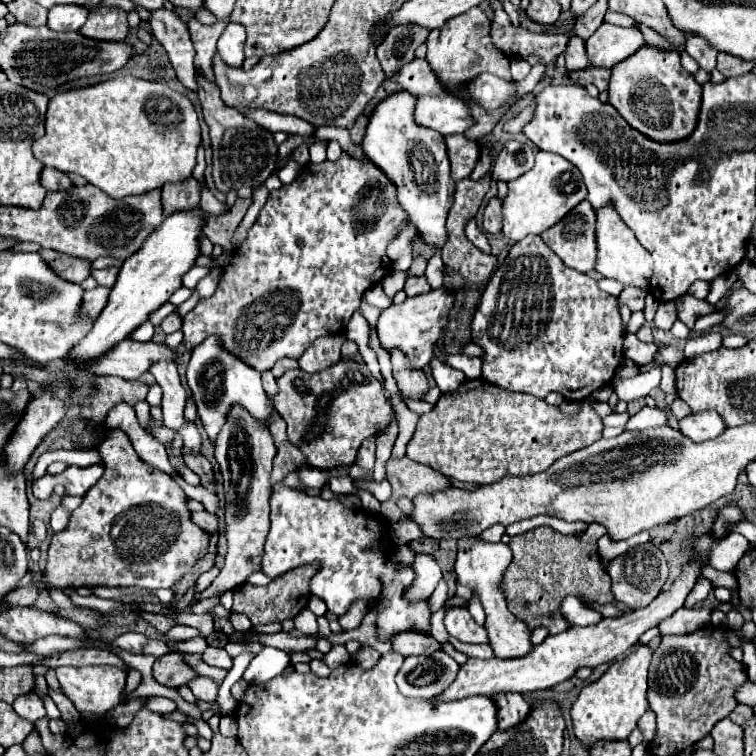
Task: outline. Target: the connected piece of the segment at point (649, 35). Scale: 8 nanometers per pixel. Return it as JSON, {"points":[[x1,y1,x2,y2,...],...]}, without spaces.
{"points":[[637,25,637,27,639,27,639,31,643,33,643,37,645,37,645,41,647,41,649,45,655,45,655,47,661,47,661,49,669,49,667,41,665,41,661,35,657,35,655,31,651,31,649,27,643,27,643,25]]}

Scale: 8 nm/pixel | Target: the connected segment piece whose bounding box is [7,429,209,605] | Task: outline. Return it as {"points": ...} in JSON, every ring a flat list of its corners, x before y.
{"points":[[121,429,107,431,107,439,99,443,99,453,105,461,105,473,87,491,83,503,71,513,71,521,65,531,53,535,49,545,47,567,39,577,39,585,19,587,7,595,7,601,13,605,33,605,39,595,39,587,75,591,77,587,115,587,115,585,139,585,145,589,159,589,175,585,193,565,207,555,209,535,193,523,191,511,187,507,187,495,175,483,175,479,161,469,145,463,135,453,131,439]]}

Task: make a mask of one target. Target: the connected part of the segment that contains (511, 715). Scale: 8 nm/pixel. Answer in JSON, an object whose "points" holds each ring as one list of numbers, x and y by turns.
{"points":[[495,695,495,703,499,705,499,729,507,731,527,719,531,713,529,703,523,699,523,695]]}

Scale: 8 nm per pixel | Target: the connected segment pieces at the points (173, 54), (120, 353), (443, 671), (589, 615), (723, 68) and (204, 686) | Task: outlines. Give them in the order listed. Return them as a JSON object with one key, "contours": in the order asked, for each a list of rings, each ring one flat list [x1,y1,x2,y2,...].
{"contours":[[[167,9,151,11,149,25,151,25,153,35,167,49,171,65,173,65,179,81,187,89,195,91,197,89,197,83,195,83,195,65,193,65,195,47,193,47,193,41,191,41,187,25,179,23,179,19,171,11,167,11]],[[125,339,107,355,107,359,99,359,91,373,95,375,115,375,123,379,137,379,151,369,155,361,175,361,177,349,167,347,167,343,135,343,133,339]],[[443,651,433,657,407,657,395,675,395,683,405,697,429,699,443,691,457,675,459,665]],[[567,597,563,601,563,615,573,625,595,625,595,623,599,623,599,619,603,619,603,615,599,611,593,611,593,609,585,607,575,597]],[[719,53,717,56,717,70,721,71,725,77,745,75,751,71,753,65,755,65,755,61,743,61,743,59,727,55,727,53]],[[199,677,189,687,197,699,203,699,203,701,215,701,217,699,217,685,209,677]]]}

